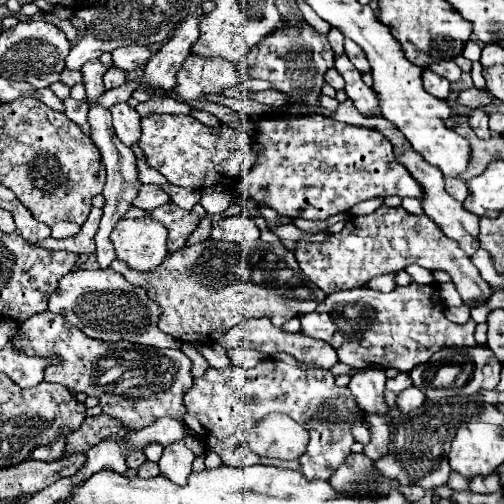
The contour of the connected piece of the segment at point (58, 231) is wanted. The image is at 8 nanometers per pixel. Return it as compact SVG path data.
M60 222L60 224L52 226L52 238L68 238L68 236L74 236L78 230L80 230L78 224Z

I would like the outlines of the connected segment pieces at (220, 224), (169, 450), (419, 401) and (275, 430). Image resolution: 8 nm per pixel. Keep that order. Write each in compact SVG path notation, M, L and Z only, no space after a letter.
M244 214L230 216L230 218L216 216L210 238L228 240L228 242L248 242L248 240L258 240L260 230L256 228L254 220L250 220Z
M178 440L178 442L164 446L164 454L158 466L160 466L162 476L172 480L174 484L184 484L184 480L192 472L192 462L194 462L192 450L186 448L184 440Z
M416 386L400 392L400 394L398 394L398 400L396 400L396 404L398 404L398 408L400 408L402 412L418 410L424 402L426 402L426 394L424 394L422 390L418 390Z
M268 414L248 432L246 442L258 456L296 460L302 454L298 444L308 442L308 430L286 414Z

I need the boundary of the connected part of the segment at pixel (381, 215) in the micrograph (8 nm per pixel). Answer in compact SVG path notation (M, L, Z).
M384 204L368 216L348 218L344 228L324 242L300 240L296 242L294 256L310 282L314 282L326 294L364 288L376 276L404 270L410 264L418 264L428 270L448 270L464 304L484 306L492 296L492 288L486 280L482 280L478 268L470 262L470 256L454 240L446 238L428 216L410 214L402 206L390 208Z

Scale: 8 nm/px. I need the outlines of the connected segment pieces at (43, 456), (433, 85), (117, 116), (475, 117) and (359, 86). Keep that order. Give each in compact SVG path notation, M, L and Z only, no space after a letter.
M64 436L60 440L56 440L56 444L50 444L50 446L44 446L44 448L36 448L36 452L32 452L32 458L34 460L40 460L40 462L52 462L52 460L58 460L62 456L62 450L64 450Z
M424 70L422 80L424 80L426 92L430 92L432 96L436 96L440 100L448 100L448 96L450 96L450 82L448 80L436 76L432 70Z
M118 102L110 108L112 112L112 124L116 130L116 136L124 144L136 144L140 140L140 114L128 106L128 102Z
M482 108L470 112L468 124L470 124L470 128L476 132L478 138L484 138L484 140L490 138L490 130L488 130L488 114L486 114Z
M344 54L336 56L336 70L346 80L346 88L344 90L346 90L348 98L356 104L356 108L360 108L360 112L364 112L364 114L380 112L376 94L372 92L370 86L366 86L362 82L362 74L354 68L354 64Z

